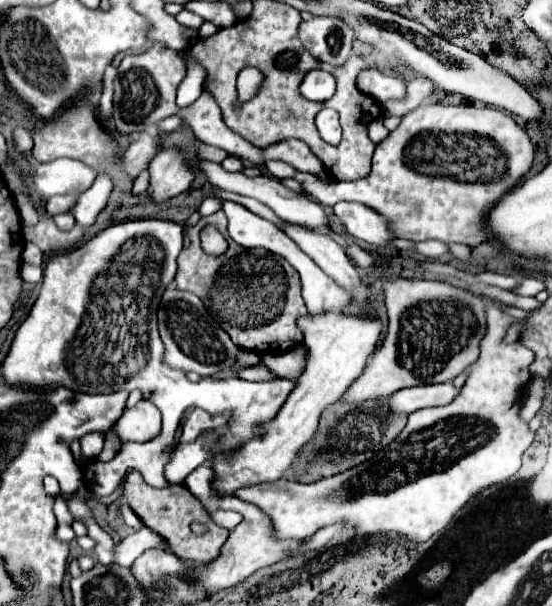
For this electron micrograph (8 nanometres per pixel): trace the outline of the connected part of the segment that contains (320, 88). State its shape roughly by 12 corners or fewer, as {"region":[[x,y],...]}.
{"region":[[325,70],[305,76],[299,90],[307,100],[325,102],[335,78]]}

